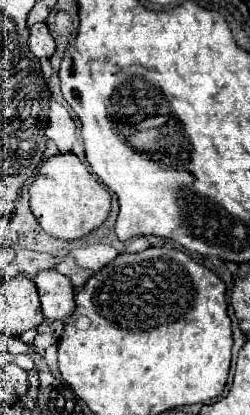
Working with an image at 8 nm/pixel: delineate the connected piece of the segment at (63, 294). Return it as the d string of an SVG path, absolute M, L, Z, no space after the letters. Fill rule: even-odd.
M54 269L50 271L40 271L34 277L34 283L38 287L40 303L42 303L42 313L46 319L60 319L64 321L66 317L72 315L74 311L74 287L70 279Z

